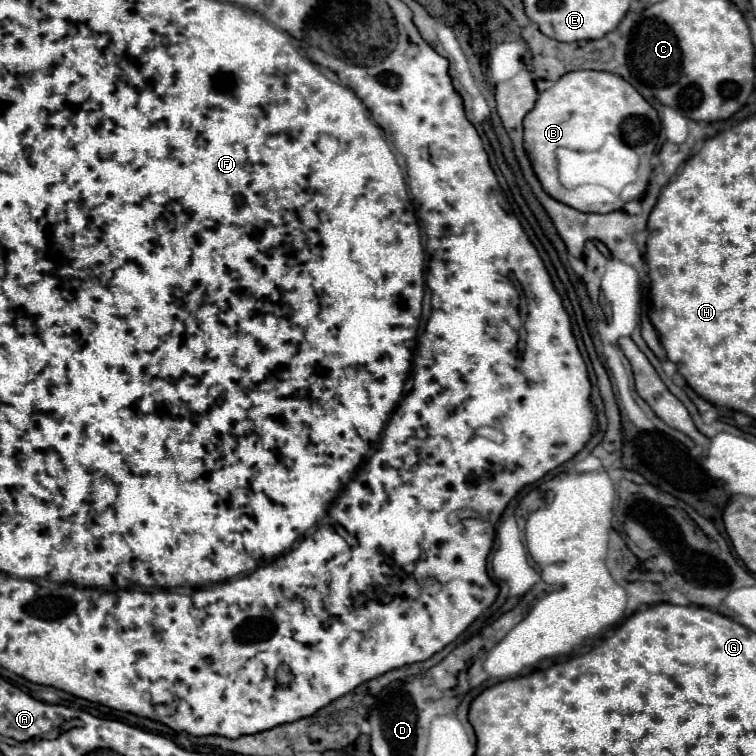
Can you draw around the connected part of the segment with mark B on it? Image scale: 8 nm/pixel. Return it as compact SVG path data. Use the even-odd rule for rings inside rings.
M572 71L556 82L537 81L536 87L539 92L536 107L524 117L524 147L532 161L532 169L542 183L542 189L556 201L584 213L610 213L622 209L622 205L628 201L641 199L649 184L652 155L646 157L646 153L640 153L638 145L630 146L627 143L634 135L642 135L644 139L650 137L652 143L656 143L660 121L658 113L648 105L648 101L628 81L604 71Z

